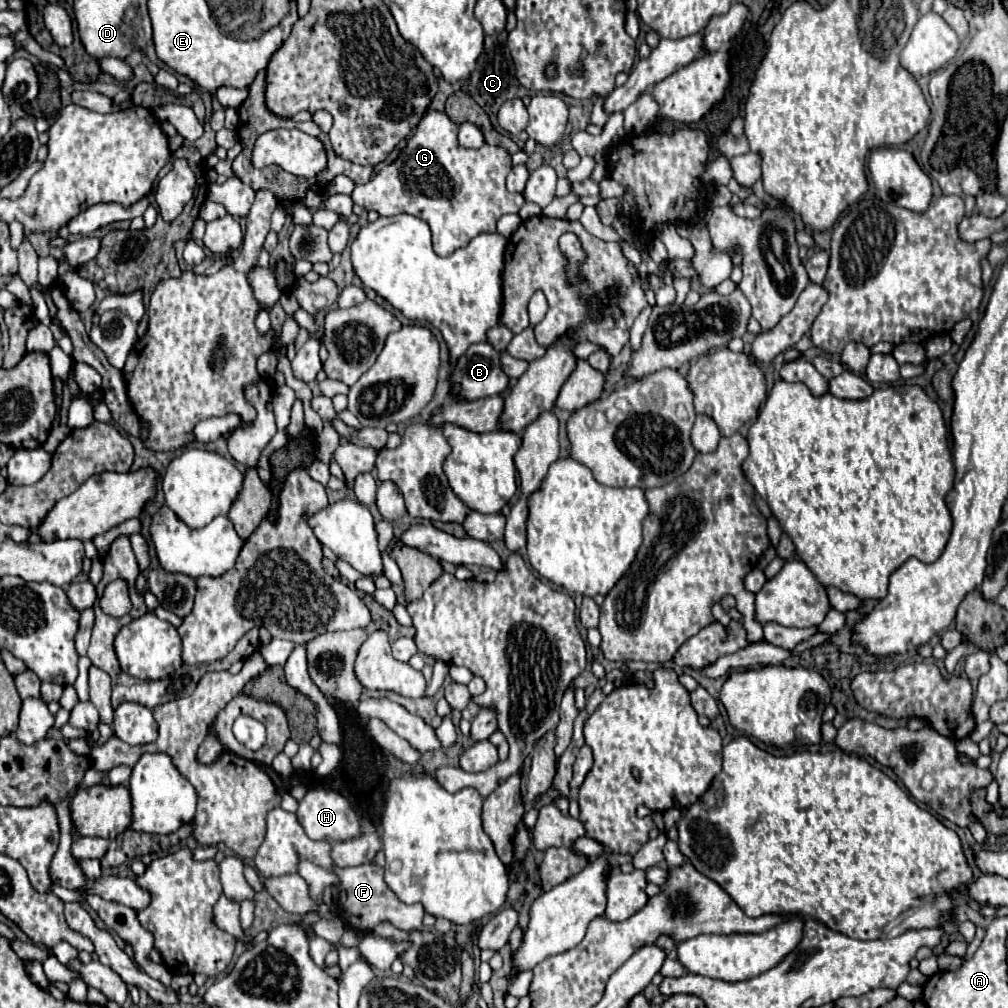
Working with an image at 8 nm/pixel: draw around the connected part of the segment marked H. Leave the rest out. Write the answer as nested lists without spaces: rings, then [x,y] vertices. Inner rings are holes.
[[[312,788],[300,800],[298,822],[312,840],[350,840],[358,836],[360,822],[350,800],[334,790]]]

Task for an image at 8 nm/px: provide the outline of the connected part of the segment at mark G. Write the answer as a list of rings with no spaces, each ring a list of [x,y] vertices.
[[[428,110],[416,132],[406,140],[398,158],[372,176],[366,184],[356,184],[352,192],[354,204],[364,210],[376,210],[380,216],[412,214],[428,222],[432,228],[432,244],[438,256],[448,256],[458,248],[468,246],[468,242],[482,232],[496,232],[496,220],[502,214],[516,214],[524,204],[522,194],[512,194],[506,190],[506,176],[510,172],[510,154],[504,148],[484,144],[478,150],[468,150],[458,144],[458,126],[440,110]]]

